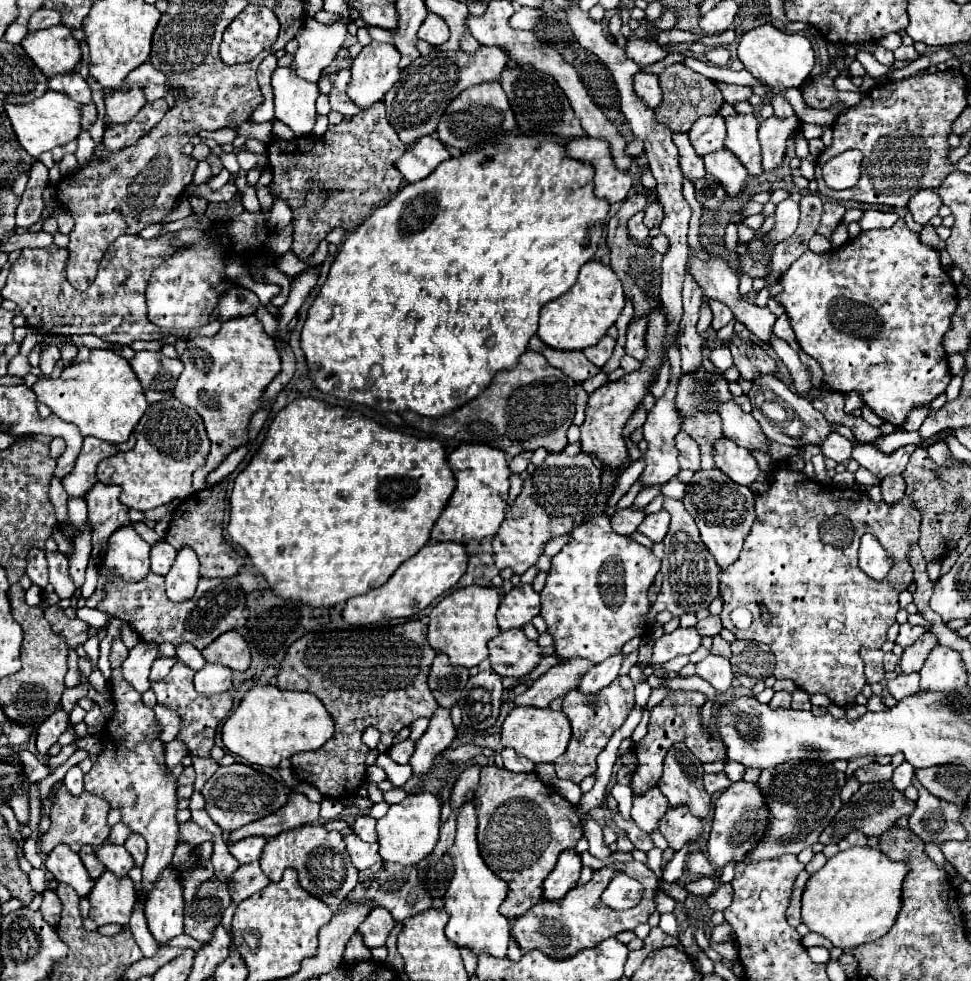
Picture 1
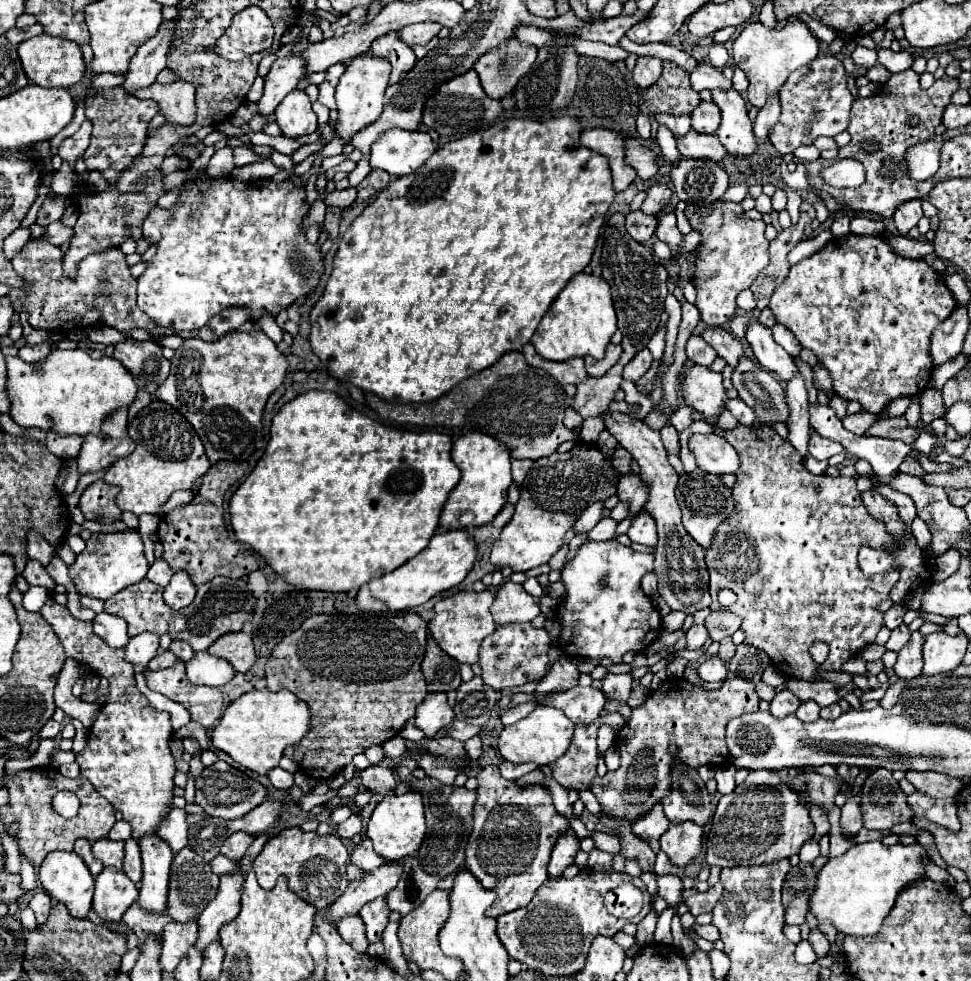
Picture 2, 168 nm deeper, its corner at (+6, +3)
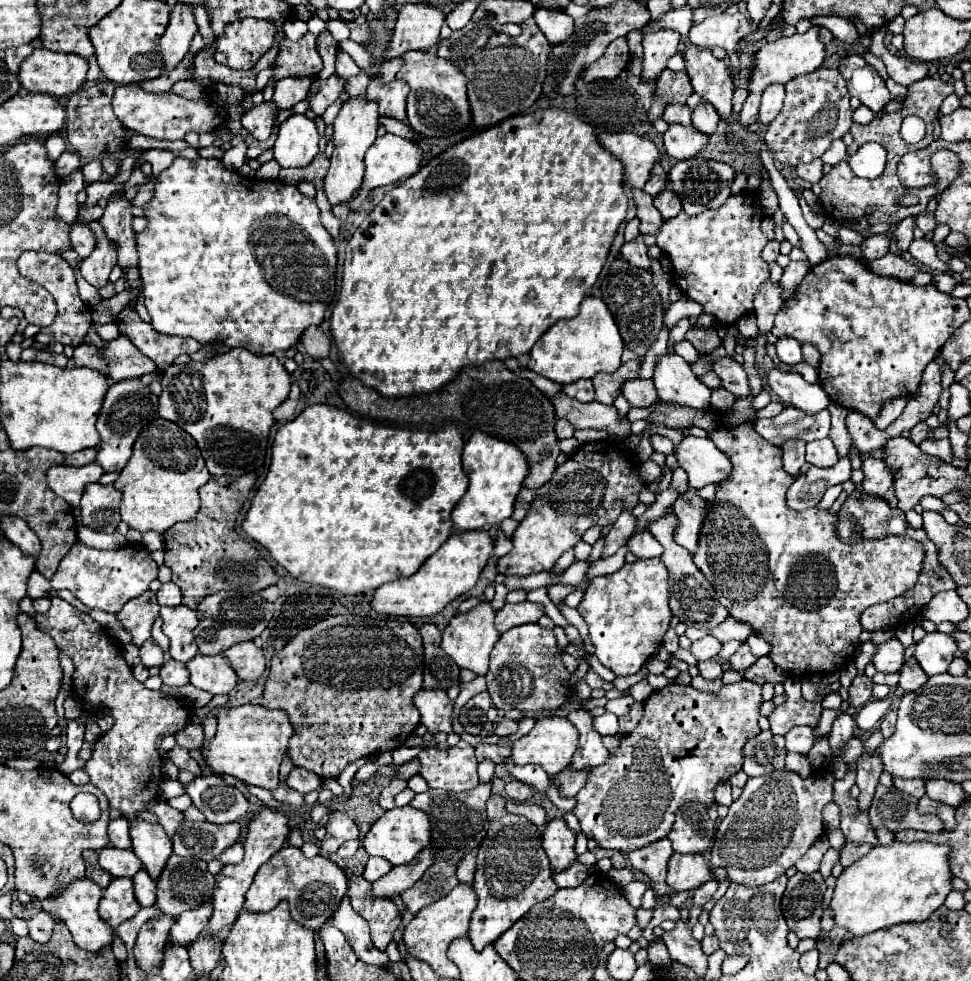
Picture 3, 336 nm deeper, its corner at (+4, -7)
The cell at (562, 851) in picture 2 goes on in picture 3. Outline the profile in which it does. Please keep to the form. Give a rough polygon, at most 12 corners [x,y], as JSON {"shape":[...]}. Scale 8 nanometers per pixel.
{"shape":[[563,818],[543,830],[543,846],[553,872],[575,860],[575,832]]}

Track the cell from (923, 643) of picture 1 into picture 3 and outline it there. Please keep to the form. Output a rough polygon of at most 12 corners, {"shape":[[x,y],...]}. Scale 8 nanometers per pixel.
{"shape":[[907,660],[901,674],[899,688],[913,692],[927,682],[927,674],[915,662]]}

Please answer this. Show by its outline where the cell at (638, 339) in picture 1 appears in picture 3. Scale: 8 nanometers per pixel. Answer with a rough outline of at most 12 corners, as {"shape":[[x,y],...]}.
{"shape":[[629,380],[621,388],[631,406],[657,400],[653,380]]}

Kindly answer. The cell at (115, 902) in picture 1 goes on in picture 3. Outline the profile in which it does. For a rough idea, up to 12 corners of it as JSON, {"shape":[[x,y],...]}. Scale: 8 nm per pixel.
{"shape":[[113,878],[99,900],[99,916],[115,930],[139,902],[133,882]]}

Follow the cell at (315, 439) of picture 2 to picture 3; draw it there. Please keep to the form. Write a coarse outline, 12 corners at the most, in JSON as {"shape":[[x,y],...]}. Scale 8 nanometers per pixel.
{"shape":[[329,404],[277,430],[241,528],[293,578],[415,574],[463,436]]}

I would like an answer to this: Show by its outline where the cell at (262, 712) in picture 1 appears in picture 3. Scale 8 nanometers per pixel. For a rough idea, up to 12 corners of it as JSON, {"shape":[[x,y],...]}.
{"shape":[[225,708],[213,772],[267,790],[295,726],[283,710]]}

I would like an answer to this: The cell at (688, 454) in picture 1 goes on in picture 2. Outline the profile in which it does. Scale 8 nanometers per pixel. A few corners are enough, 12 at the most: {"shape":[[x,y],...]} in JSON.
{"shape":[[671,424],[661,428],[667,452],[679,454],[679,432]]}

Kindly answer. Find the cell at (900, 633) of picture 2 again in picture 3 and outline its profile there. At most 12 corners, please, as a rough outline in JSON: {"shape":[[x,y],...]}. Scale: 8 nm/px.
{"shape":[[897,638],[877,646],[879,672],[899,672],[905,656]]}

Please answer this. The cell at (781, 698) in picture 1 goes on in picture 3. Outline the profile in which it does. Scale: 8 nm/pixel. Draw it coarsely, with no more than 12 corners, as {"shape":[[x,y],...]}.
{"shape":[[787,678],[787,702],[771,716],[771,732],[785,736],[793,726],[815,726],[821,702],[801,696],[799,678]]}

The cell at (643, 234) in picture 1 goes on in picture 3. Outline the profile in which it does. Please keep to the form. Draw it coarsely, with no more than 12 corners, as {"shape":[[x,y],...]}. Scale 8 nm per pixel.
{"shape":[[643,234],[625,242],[621,248],[623,258],[631,264],[649,270],[647,244]]}

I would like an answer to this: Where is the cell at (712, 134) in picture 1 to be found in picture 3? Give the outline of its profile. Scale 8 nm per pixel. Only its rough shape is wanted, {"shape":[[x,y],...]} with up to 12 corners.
{"shape":[[709,102],[693,110],[695,130],[711,136],[719,114]]}

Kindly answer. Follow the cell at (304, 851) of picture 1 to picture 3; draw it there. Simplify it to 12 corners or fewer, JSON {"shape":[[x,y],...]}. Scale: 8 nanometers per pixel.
{"shape":[[283,846],[255,874],[245,910],[285,898],[317,930],[335,914],[347,876],[321,854]]}

